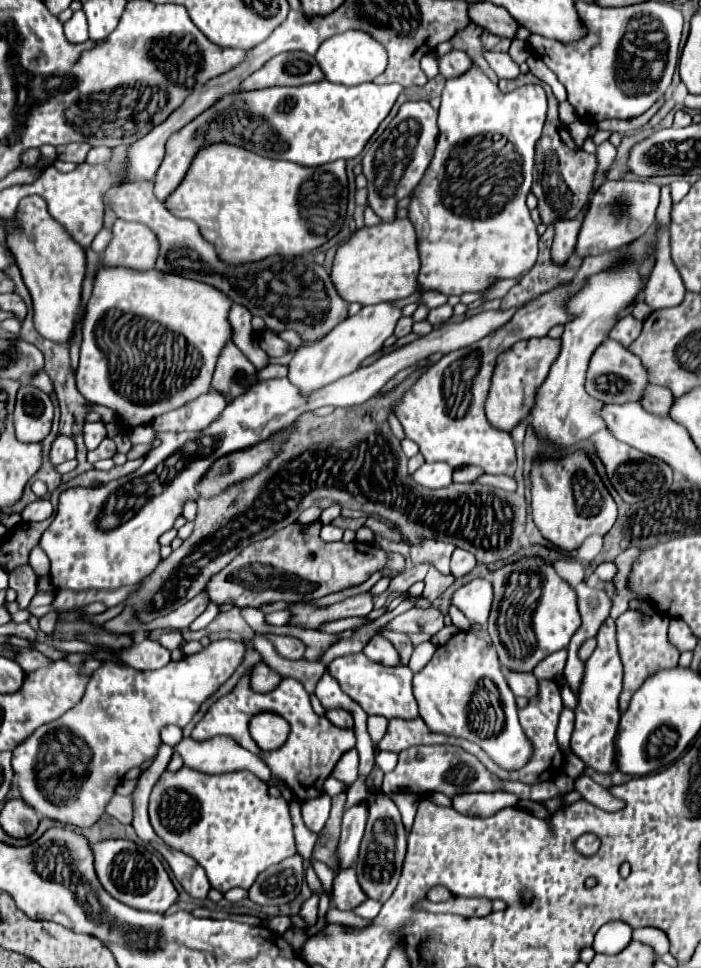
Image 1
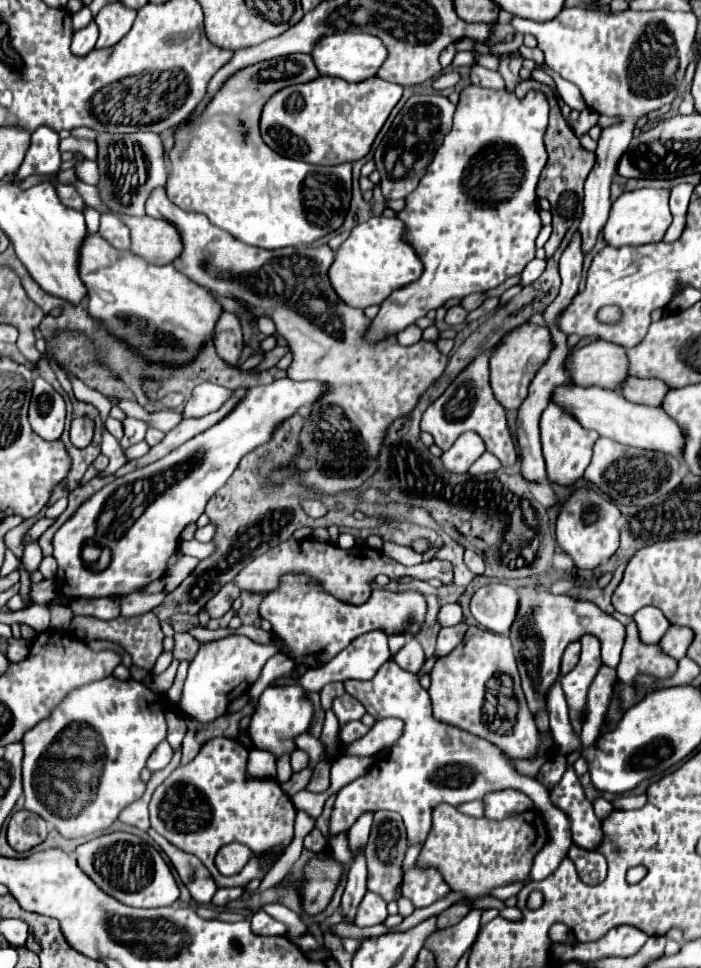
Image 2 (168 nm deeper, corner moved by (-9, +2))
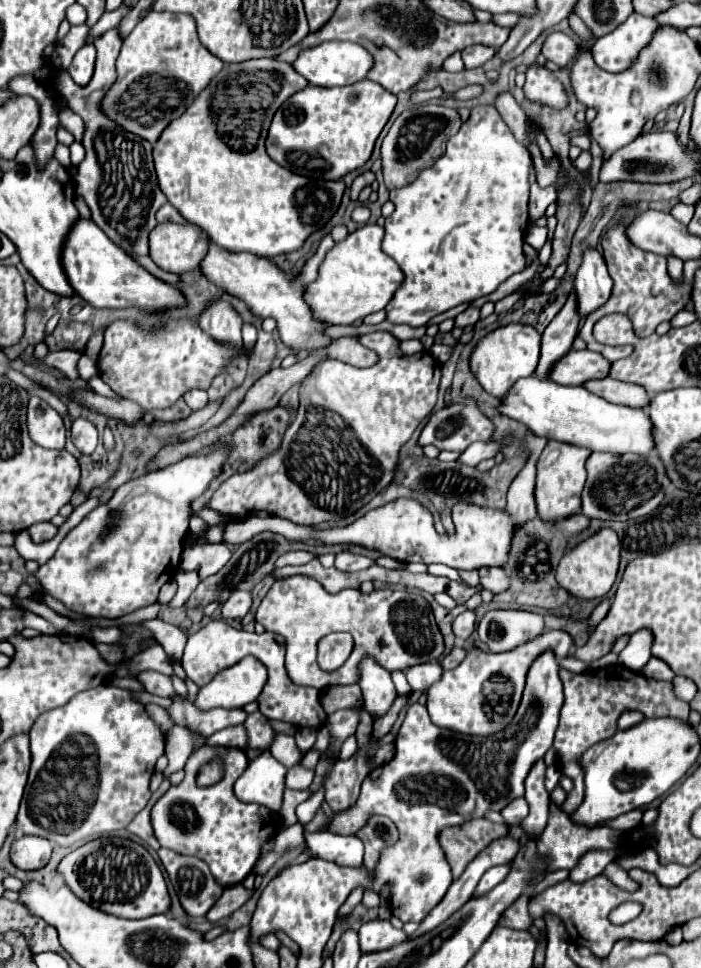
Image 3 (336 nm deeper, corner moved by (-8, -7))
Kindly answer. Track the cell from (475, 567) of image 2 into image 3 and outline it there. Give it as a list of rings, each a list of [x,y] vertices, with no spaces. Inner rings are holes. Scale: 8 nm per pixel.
[[[481,567],[479,569],[479,583],[483,589],[489,589],[491,593],[499,593],[507,589],[509,581],[501,567]]]

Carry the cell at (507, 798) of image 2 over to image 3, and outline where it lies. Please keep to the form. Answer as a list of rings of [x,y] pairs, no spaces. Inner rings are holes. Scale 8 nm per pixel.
[[[521,797],[521,799],[513,799],[505,809],[501,809],[501,815],[505,819],[507,825],[519,825],[529,813],[529,807],[527,807],[527,801]]]

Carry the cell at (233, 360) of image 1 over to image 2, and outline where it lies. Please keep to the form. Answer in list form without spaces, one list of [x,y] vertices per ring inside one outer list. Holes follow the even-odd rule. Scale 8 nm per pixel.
[[[222,312],[222,316],[218,318],[218,324],[216,324],[216,330],[214,330],[216,354],[224,362],[234,364],[234,362],[238,362],[242,346],[244,346],[244,342],[242,342],[242,328],[240,328],[238,316],[230,316],[230,312]]]

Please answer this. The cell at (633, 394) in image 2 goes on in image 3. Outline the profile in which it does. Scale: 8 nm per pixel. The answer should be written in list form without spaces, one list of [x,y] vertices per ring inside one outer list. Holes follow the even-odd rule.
[[[605,377],[601,381],[591,381],[587,385],[587,389],[591,393],[597,393],[599,397],[603,397],[605,401],[617,403],[617,405],[645,409],[651,403],[651,397],[647,395],[647,391],[641,385],[623,383],[623,381],[611,379],[611,377]]]

